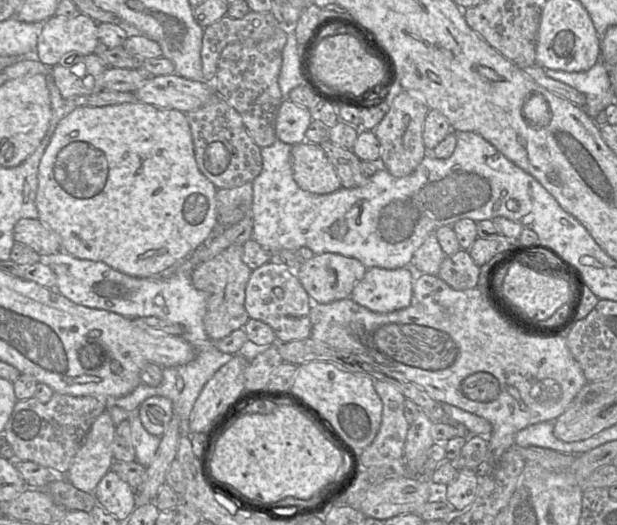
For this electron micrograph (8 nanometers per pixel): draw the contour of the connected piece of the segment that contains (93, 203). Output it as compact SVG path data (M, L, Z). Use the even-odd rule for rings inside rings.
M136 101L134 103L122 103L103 107L89 107L89 106L70 107L68 113L58 123L51 137L50 143L47 146L41 158L38 169L38 189L36 193L35 204L39 213L38 219L59 236L62 251L79 259L104 262L113 269L118 270L132 277L147 278L147 277L161 276L166 269L170 267L175 267L177 264L179 264L180 262L184 261L187 257L189 257L196 249L200 248L215 233L215 227L217 225L217 201L216 201L217 190L218 189L215 187L215 185L201 173L201 171L197 166L194 155L192 134L186 114L177 109L165 109L157 107L152 104Z

